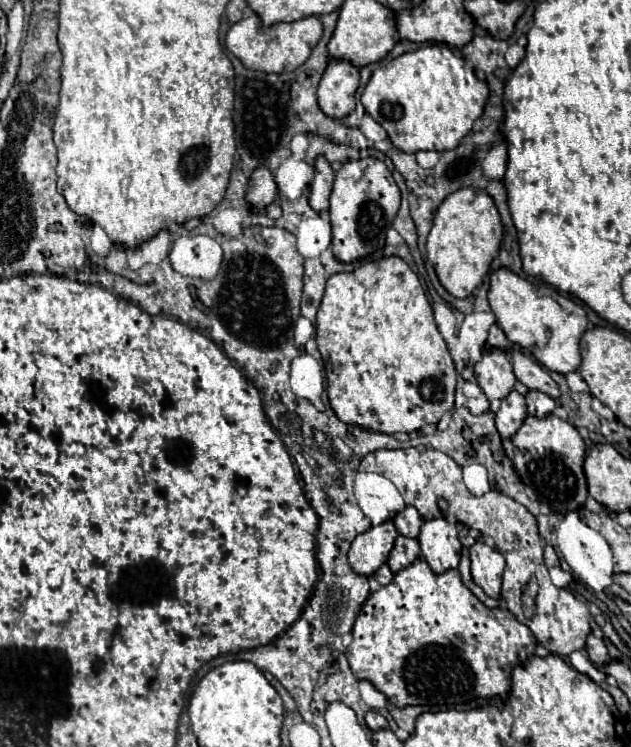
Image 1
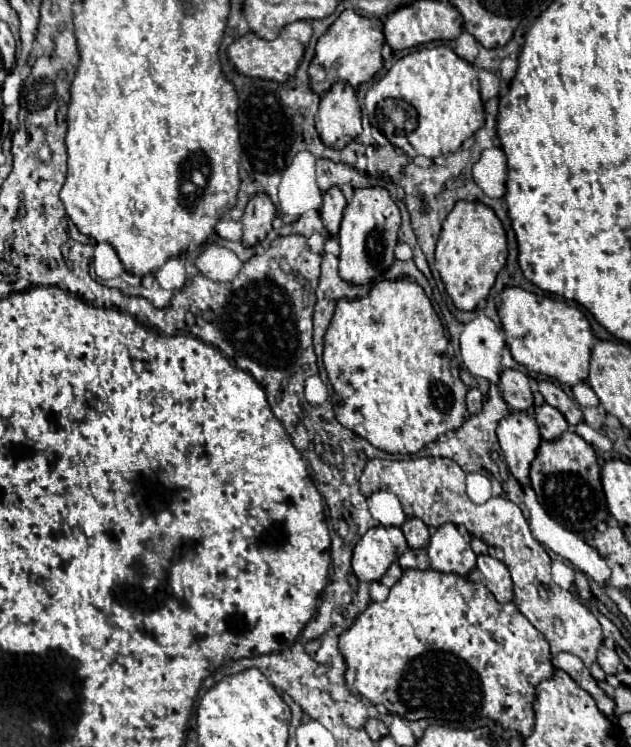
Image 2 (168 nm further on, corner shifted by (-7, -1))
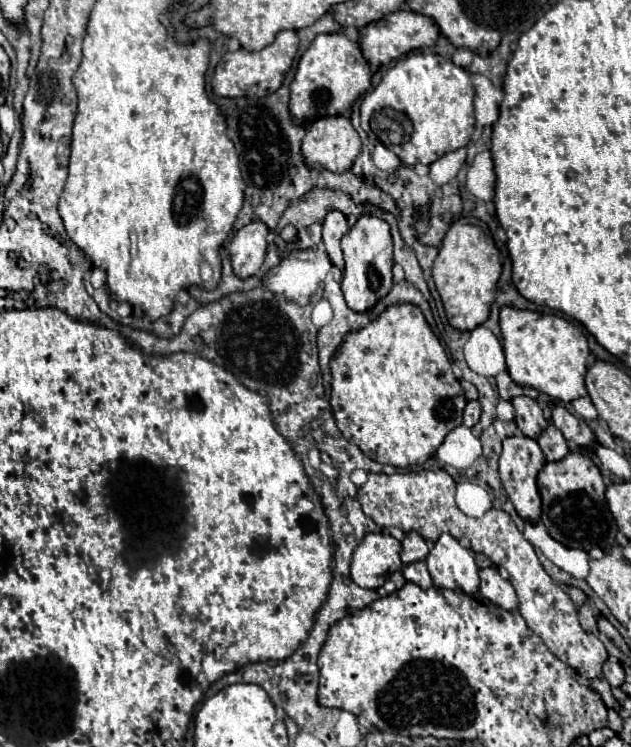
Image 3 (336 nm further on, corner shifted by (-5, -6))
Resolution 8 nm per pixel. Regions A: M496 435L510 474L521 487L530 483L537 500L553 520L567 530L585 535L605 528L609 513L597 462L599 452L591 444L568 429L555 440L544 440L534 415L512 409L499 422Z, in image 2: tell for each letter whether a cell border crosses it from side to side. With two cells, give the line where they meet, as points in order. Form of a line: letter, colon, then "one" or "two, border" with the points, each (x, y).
A: two, border (542, 439), (539, 442), (534, 457), (530, 461), (528, 473), (528, 480), (530, 482)

